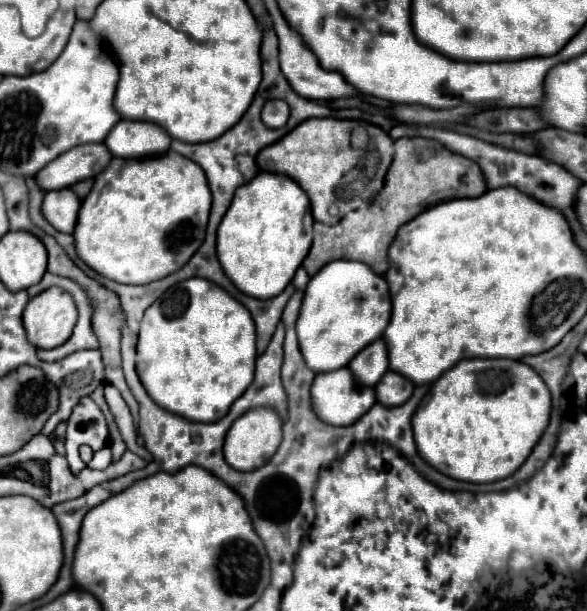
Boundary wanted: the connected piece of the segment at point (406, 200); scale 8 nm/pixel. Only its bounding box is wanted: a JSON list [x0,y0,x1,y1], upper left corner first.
[302,138,488,276]

